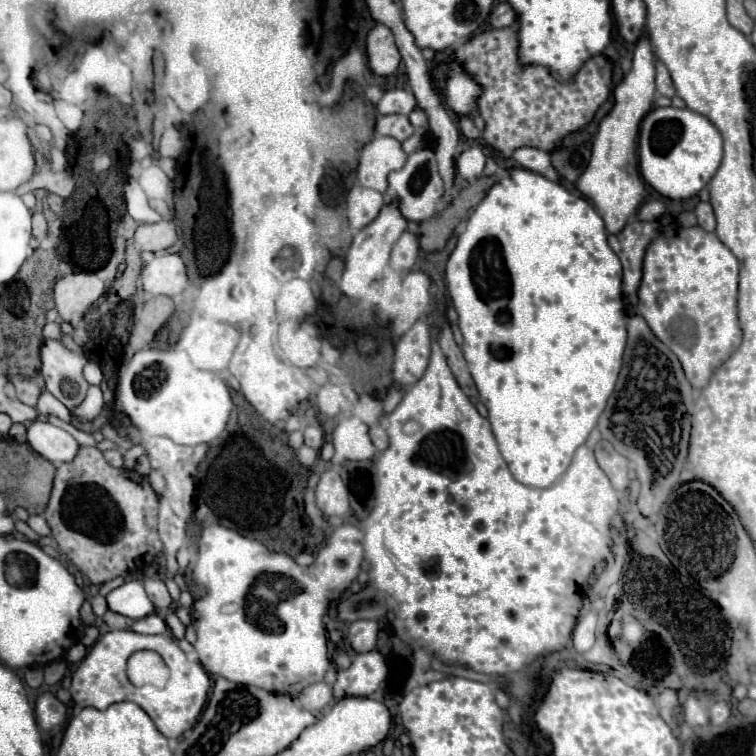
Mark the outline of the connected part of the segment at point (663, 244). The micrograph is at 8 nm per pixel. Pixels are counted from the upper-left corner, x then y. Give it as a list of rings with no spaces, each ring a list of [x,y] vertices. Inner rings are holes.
[[[669,226],[647,248],[643,278],[637,290],[639,314],[647,320],[651,332],[679,358],[687,380],[695,388],[707,386],[711,374],[743,340],[743,330],[737,318],[737,282],[737,258],[717,234],[705,232],[701,226]],[[667,298],[669,304],[659,302],[665,302]],[[675,310],[681,312],[673,316]]]

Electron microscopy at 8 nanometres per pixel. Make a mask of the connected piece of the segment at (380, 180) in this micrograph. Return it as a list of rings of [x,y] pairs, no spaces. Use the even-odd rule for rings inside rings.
[[[375,136],[361,152],[357,168],[357,184],[383,192],[387,188],[387,174],[401,170],[407,160],[401,144],[395,138]]]

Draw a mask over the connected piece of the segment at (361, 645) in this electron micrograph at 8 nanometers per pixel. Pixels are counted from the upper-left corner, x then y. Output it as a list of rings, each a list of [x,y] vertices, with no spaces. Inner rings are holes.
[[[355,620],[347,632],[347,638],[349,638],[353,650],[355,652],[373,650],[375,642],[377,642],[377,630],[379,630],[379,626],[375,620]]]

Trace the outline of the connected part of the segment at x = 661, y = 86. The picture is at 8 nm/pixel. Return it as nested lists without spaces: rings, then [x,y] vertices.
[[[657,62],[655,86],[657,86],[657,92],[659,92],[659,94],[663,94],[663,96],[667,96],[667,98],[673,98],[673,96],[675,96],[675,88],[673,88],[673,82],[671,82],[669,70],[665,68],[663,62]]]

